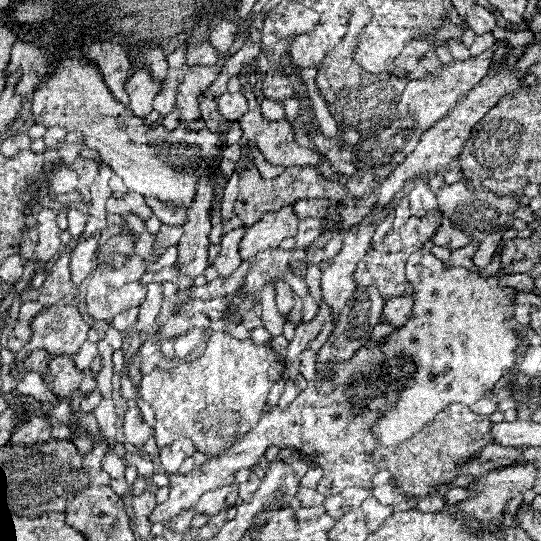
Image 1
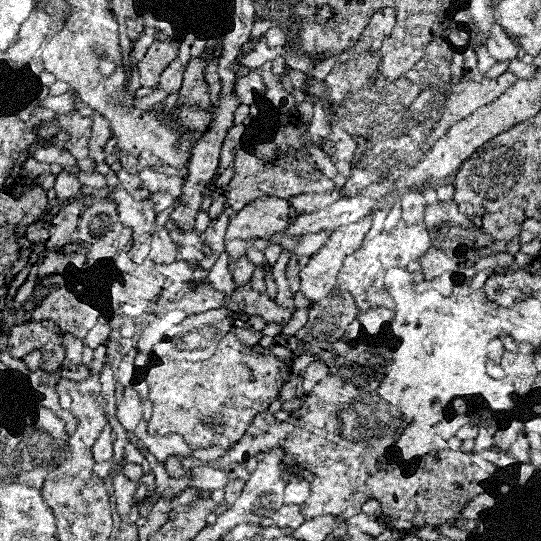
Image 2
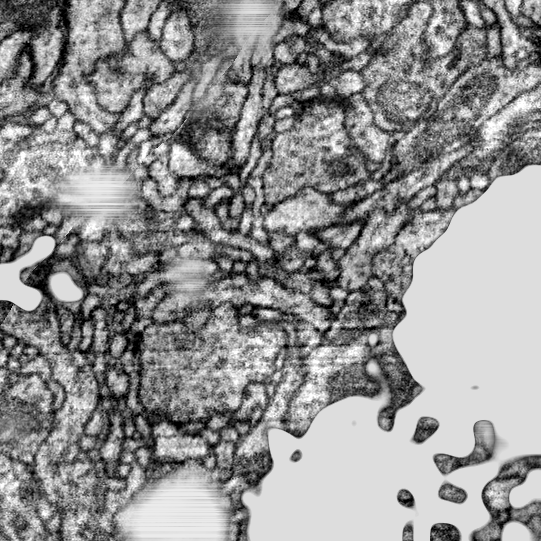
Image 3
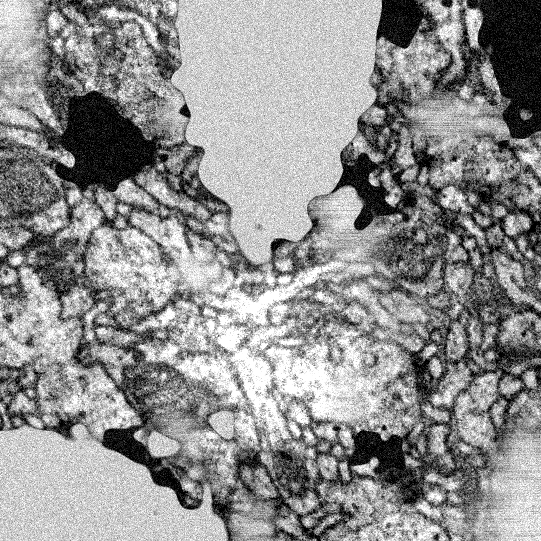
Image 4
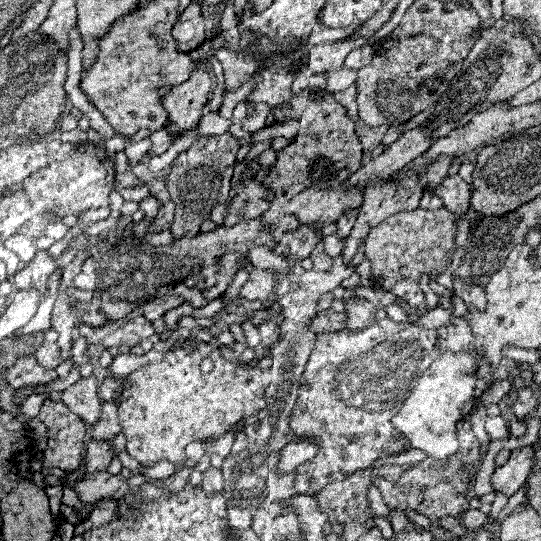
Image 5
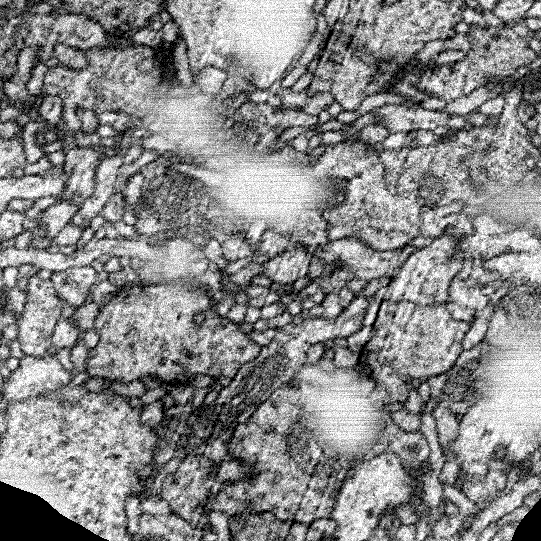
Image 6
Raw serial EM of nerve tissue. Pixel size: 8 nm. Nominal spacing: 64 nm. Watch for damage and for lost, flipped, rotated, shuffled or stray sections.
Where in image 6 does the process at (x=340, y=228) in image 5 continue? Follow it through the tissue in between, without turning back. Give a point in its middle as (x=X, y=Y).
(x=368, y=292)

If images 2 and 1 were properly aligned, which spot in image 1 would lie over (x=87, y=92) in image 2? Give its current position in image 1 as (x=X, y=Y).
(x=81, y=135)

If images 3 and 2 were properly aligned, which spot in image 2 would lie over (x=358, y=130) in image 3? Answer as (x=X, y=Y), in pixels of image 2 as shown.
(x=325, y=136)

